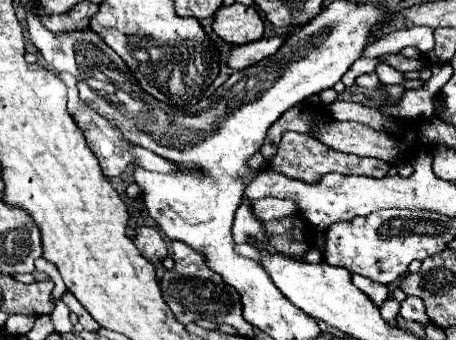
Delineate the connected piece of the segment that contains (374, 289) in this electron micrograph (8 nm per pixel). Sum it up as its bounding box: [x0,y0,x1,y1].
[351,274,389,306]

